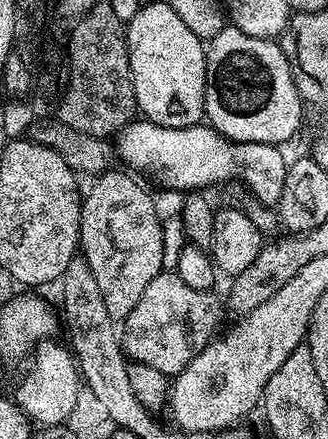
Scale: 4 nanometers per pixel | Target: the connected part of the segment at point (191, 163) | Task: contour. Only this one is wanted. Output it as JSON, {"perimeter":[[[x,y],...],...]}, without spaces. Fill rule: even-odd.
{"perimeter":[[[138,118],[118,131],[114,147],[120,162],[148,174],[166,188],[196,192],[238,179],[250,186],[253,194],[270,208],[277,205],[283,194],[288,160],[279,145],[233,142],[208,124],[172,129]]]}

